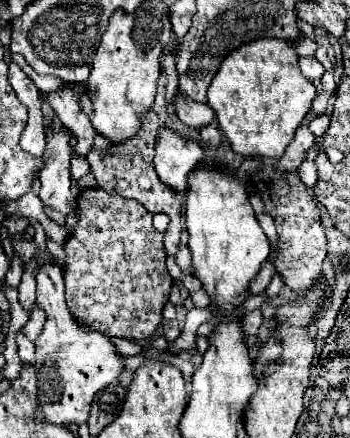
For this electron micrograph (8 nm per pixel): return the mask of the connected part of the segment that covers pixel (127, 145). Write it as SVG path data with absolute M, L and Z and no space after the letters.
M148 111L144 119L146 121L142 121L140 133L136 133L136 137L130 137L128 141L122 141L120 145L110 145L104 151L90 149L90 153L86 155L86 161L90 163L90 169L100 189L104 189L110 195L122 195L122 197L136 199L150 213L166 213L172 219L168 231L164 233L164 247L166 247L167 255L176 255L183 230L181 225L182 201L178 205L178 195L158 179L154 165L152 165L152 153L154 153L154 143L156 143L156 133L160 129L160 121L154 111Z

